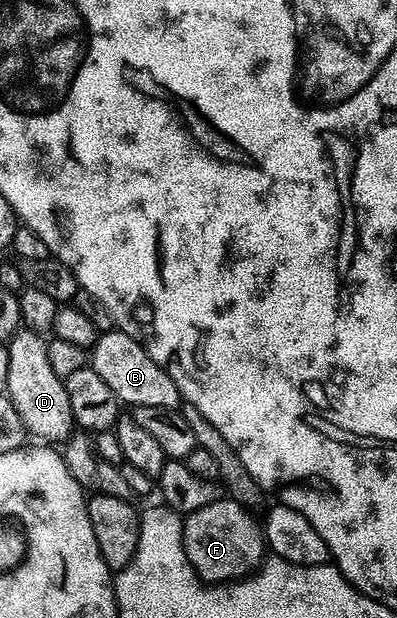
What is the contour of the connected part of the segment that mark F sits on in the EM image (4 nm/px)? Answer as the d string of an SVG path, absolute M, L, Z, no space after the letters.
M218 499L188 514L181 526L185 554L205 583L234 583L260 570L267 557L262 526L250 510L232 499Z

